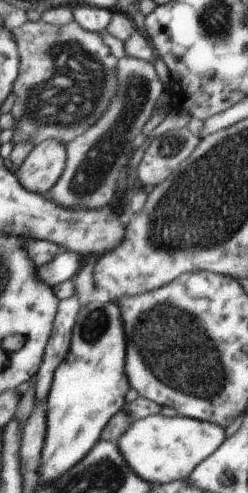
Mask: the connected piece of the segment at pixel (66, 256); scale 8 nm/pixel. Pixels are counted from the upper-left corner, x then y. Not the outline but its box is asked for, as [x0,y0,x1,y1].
[37,251,85,288]

